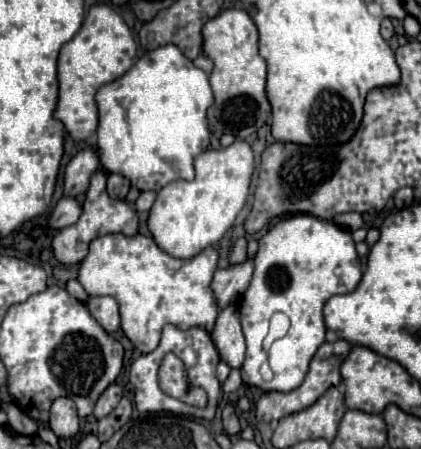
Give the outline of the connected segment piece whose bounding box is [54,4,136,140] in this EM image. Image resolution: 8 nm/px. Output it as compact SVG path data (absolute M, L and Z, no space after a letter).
M96 4L88 10L80 32L62 46L58 56L58 106L54 110L54 118L60 120L66 132L74 140L86 140L94 136L98 124L98 108L94 102L94 94L100 86L120 78L136 58L136 42L132 32L120 18L120 14L106 6Z

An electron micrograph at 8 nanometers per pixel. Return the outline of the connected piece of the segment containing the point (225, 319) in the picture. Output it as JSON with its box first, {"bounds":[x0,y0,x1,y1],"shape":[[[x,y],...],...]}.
{"bounds":[210,306,246,370],"shape":[[[234,306],[224,308],[218,314],[214,330],[210,334],[216,344],[216,350],[220,352],[222,362],[226,362],[230,368],[240,370],[244,362],[246,344],[244,344],[244,334],[242,334],[240,320],[238,320],[238,310]]]}

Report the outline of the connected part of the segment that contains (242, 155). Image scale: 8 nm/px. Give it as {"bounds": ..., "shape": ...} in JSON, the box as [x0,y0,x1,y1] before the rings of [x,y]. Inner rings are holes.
{"bounds":[148,140,254,260],"shape":[[[244,140],[232,142],[228,148],[206,150],[194,160],[196,176],[192,182],[174,180],[158,194],[148,214],[148,230],[156,244],[174,258],[188,260],[204,248],[216,244],[232,226],[242,210],[254,172],[254,154]]]}

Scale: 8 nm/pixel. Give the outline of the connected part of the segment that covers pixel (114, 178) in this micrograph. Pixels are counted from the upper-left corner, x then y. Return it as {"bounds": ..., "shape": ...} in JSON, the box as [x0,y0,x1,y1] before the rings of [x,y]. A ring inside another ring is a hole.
{"bounds":[106,174,130,200],"shape":[[[110,174],[110,176],[108,176],[106,190],[108,190],[110,198],[114,198],[114,200],[124,200],[126,194],[128,194],[128,188],[130,188],[130,184],[128,184],[128,180],[124,180],[122,176],[118,176],[118,174]]]}

